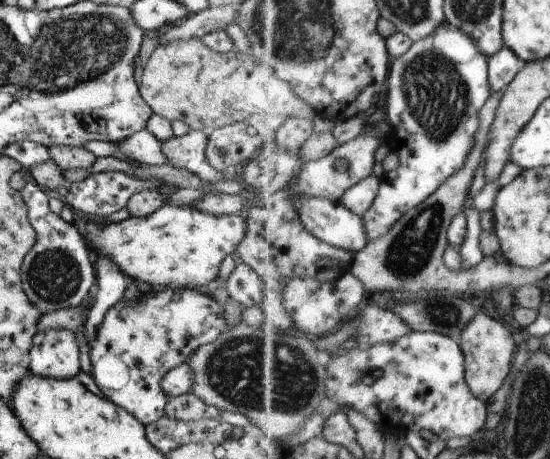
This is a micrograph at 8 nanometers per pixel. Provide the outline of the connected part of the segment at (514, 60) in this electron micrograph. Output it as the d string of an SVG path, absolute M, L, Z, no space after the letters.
M504 47L489 58L490 86L492 94L501 93L524 68L522 60L512 49Z

